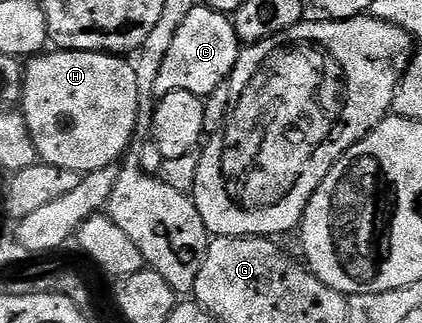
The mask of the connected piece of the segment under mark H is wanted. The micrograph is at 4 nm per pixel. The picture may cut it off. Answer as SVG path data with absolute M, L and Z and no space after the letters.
M52 51L32 57L24 65L21 82L19 111L25 117L40 163L82 174L114 167L128 151L135 130L139 90L134 65L120 55L107 52Z

